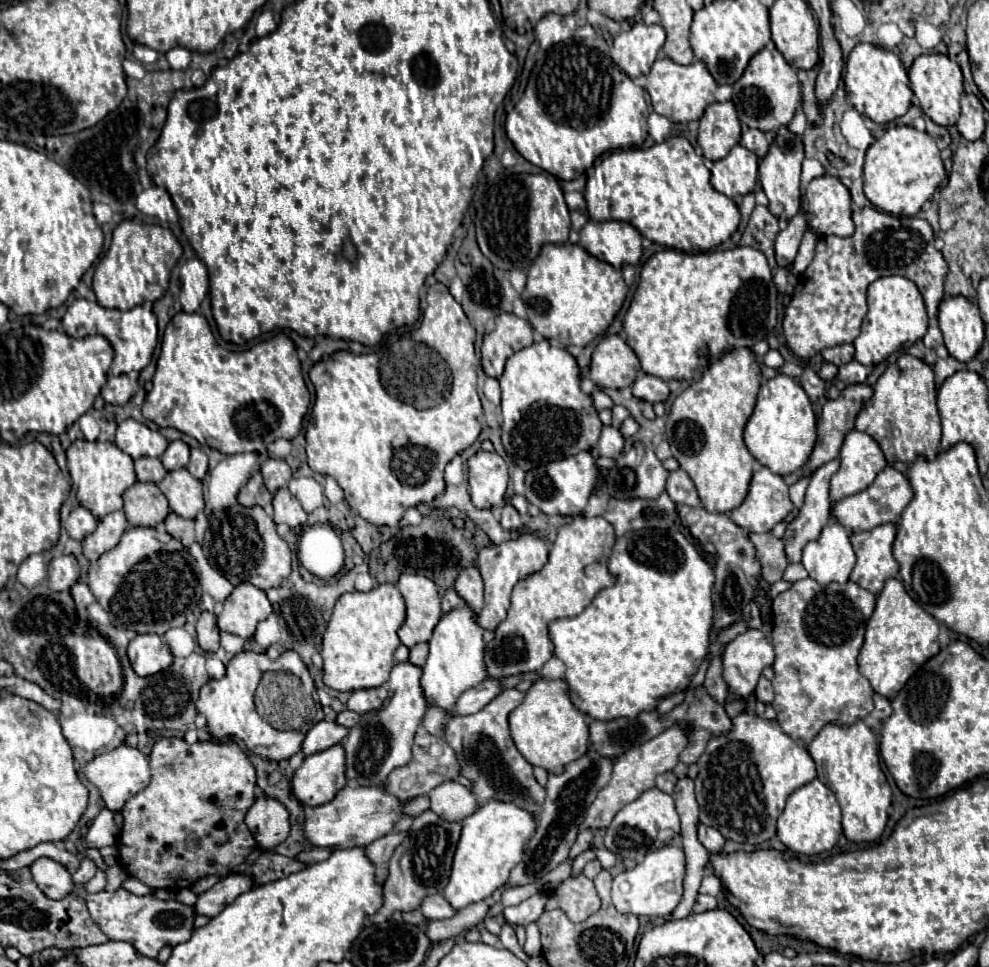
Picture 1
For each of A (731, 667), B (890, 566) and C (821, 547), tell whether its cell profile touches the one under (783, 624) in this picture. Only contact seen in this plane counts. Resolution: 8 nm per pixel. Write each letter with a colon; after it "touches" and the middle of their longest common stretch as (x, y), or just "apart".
A: touches (773, 650)
B: touches (862, 588)
C: touches (827, 583)

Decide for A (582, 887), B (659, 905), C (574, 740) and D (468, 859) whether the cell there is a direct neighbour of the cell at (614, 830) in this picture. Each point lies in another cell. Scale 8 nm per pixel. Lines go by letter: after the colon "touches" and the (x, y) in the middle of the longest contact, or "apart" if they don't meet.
A: apart
B: touches (650, 852)
C: apart
D: apart

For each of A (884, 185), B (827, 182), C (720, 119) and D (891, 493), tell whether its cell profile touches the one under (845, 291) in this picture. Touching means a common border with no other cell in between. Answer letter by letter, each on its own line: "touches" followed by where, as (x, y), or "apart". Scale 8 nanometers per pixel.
A: touches (891, 213)
B: touches (843, 236)
C: apart
D: apart

